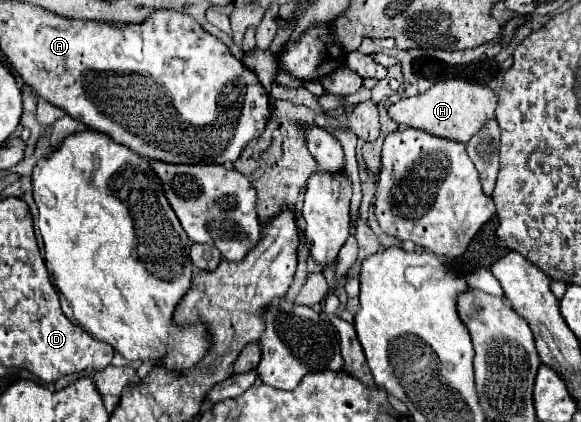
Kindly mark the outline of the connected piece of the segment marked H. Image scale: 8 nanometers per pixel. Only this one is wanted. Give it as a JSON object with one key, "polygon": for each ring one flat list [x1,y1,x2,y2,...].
{"polygon":[[443,80,419,96,395,102,389,108,389,116,399,126,425,130,431,132,433,136,451,138,455,142,467,144,467,140,471,140,471,136,475,136,475,132,479,132,483,124,487,124,487,120,495,118,495,106,497,94,489,86,471,84,465,80]]}

